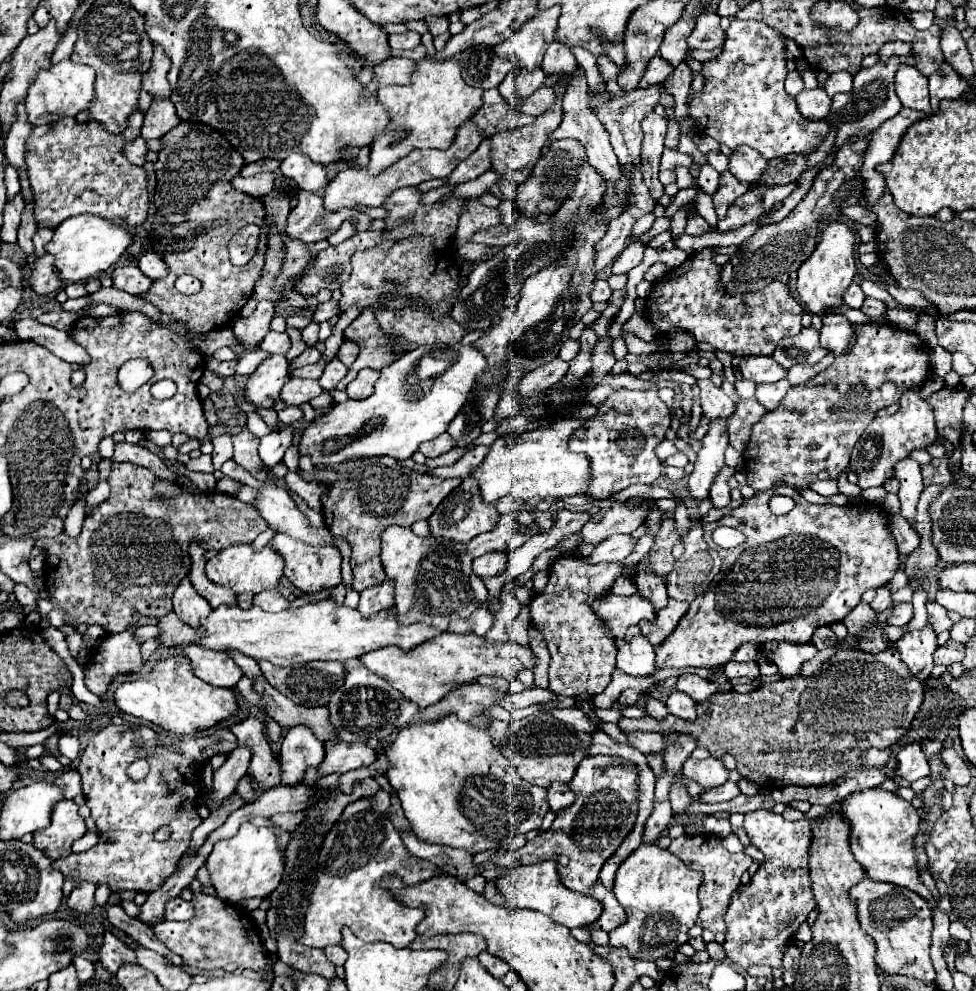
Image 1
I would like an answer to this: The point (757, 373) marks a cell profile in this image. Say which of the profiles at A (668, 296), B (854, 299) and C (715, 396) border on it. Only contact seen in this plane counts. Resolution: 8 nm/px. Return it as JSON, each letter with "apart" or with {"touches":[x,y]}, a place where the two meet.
{"A":{"touches":[758,354]},"B":"apart","C":"apart"}

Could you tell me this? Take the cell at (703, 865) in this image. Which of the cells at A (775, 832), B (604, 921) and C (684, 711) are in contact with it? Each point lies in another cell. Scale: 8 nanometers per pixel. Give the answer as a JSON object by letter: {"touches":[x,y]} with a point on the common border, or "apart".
{"A":{"touches":[727,908]},"B":"apart","C":"apart"}

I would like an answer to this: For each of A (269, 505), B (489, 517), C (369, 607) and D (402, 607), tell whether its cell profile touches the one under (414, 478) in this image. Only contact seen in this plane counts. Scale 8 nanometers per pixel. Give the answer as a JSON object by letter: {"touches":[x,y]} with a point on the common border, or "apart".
{"A":{"touches":[328,529]},"B":{"touches":[444,497]},"C":{"touches":[372,586]},"D":{"touches":[380,545]}}

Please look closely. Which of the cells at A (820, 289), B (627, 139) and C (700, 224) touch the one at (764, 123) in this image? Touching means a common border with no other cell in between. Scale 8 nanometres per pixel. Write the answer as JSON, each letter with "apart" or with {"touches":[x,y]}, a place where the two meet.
{"A":"apart","B":"apart","C":"apart"}

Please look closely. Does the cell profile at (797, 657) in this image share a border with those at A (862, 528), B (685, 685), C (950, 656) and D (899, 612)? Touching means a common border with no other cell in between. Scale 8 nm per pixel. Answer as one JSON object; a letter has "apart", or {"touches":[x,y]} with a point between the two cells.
{"A":{"touches":[785,642]},"B":"apart","C":"apart","D":"apart"}

